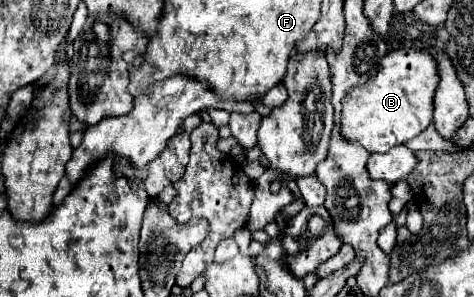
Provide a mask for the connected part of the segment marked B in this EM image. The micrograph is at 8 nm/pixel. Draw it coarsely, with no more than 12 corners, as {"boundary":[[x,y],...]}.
{"boundary":[[427,51],[385,55],[349,91],[341,137],[387,153],[433,119]]}

